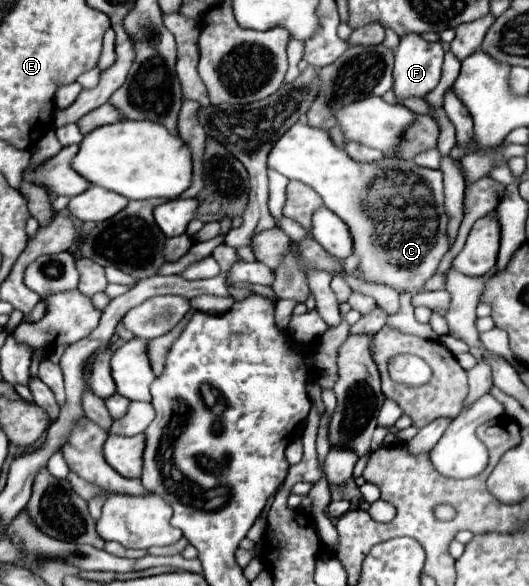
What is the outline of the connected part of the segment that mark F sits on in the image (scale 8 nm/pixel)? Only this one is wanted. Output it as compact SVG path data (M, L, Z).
M406 34L400 38L400 44L396 48L396 64L394 64L394 94L396 100L402 102L406 98L424 98L428 92L438 86L440 80L440 68L442 68L442 58L444 58L444 48L440 42L426 42L420 38L420 34Z

